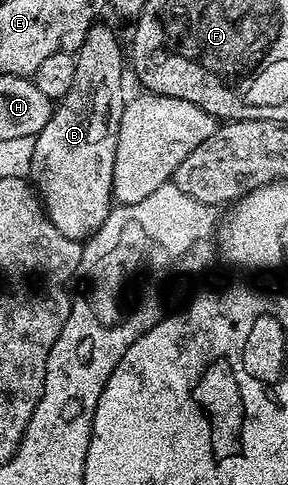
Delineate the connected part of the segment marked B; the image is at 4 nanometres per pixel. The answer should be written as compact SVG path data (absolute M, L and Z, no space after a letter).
M104 22L93 24L87 30L87 38L83 38L83 46L79 46L75 53L75 78L71 90L67 90L67 94L62 100L56 101L53 116L47 122L47 126L43 126L43 130L39 130L39 134L33 137L35 142L35 154L31 154L31 170L28 179L31 181L36 193L41 197L41 205L45 208L45 213L49 215L49 221L55 226L55 230L59 230L59 234L63 234L67 238L78 242L84 242L89 237L94 236L99 230L99 226L103 226L103 222L107 218L109 209L114 207L113 198L113 175L115 174L115 146L119 142L119 122L123 118L123 110L127 93L125 93L125 72L127 76L127 56L121 53L121 40L108 28Z

